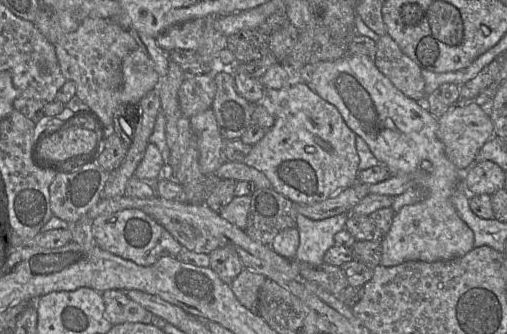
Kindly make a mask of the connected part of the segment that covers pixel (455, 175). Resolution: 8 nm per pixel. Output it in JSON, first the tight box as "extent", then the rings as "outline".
{"extent":[298,52,474,267],"outline":[[[349,52],[334,61],[305,65],[299,73],[298,81],[305,82],[322,99],[338,109],[347,126],[367,143],[373,155],[379,163],[388,168],[391,175],[409,176],[412,187],[421,192],[420,201],[405,205],[395,213],[389,232],[381,240],[382,266],[391,267],[413,260],[449,260],[462,257],[474,248],[474,233],[460,218],[452,203],[452,195],[462,178],[462,173],[446,156],[444,145],[438,138],[438,119],[421,102],[398,90],[370,58]]]}

